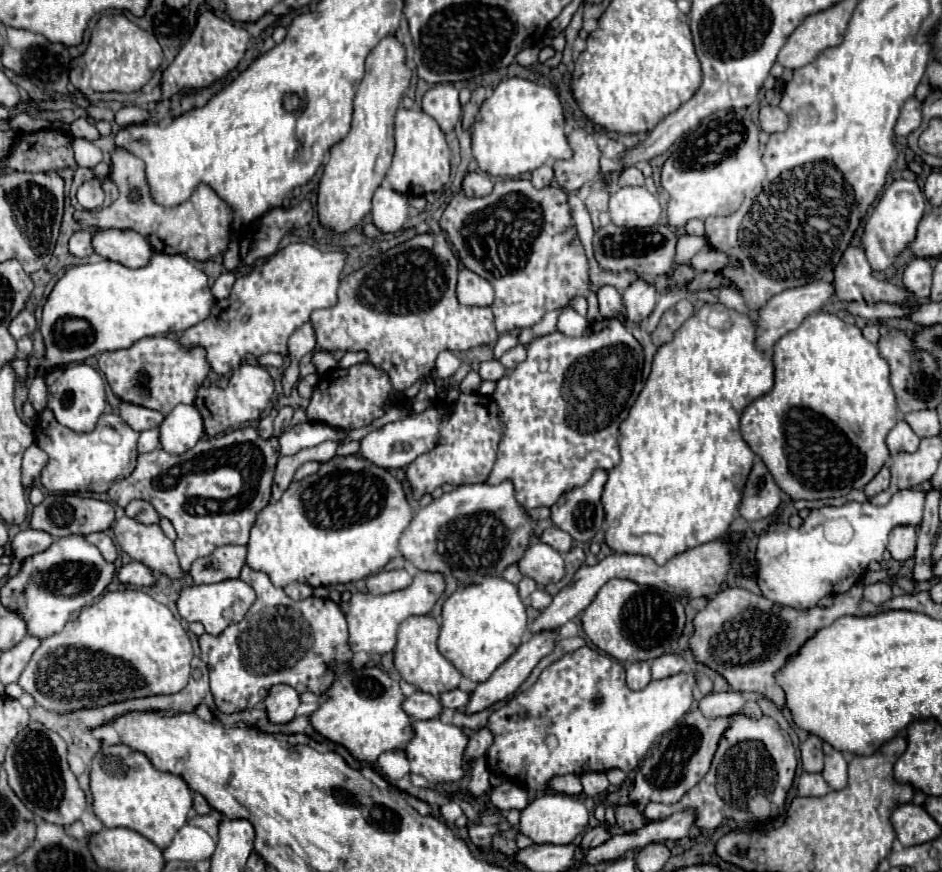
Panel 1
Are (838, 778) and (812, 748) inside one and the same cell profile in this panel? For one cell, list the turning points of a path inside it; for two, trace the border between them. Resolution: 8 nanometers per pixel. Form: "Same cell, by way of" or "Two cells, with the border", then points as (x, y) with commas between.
Two cells, with the border (822, 773), (825, 764), (823, 743)

